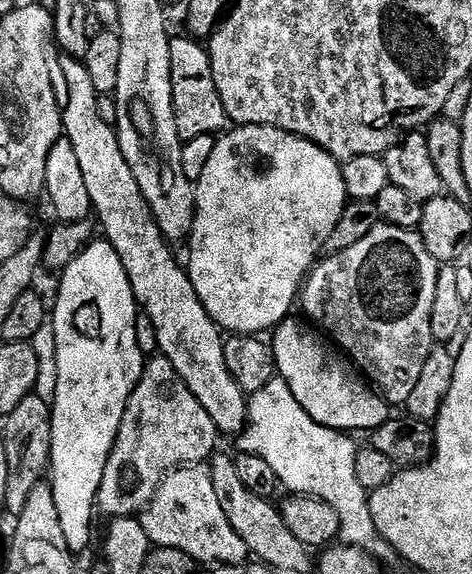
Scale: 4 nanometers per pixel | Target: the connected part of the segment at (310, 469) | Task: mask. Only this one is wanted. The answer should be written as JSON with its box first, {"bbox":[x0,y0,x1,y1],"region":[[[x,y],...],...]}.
{"bbox":[241,377,390,557],"region":[[[280,377],[268,381],[264,389],[249,396],[241,439],[241,450],[247,455],[264,457],[287,492],[311,495],[336,509],[340,517],[340,539],[345,546],[364,550],[375,557],[381,556],[381,551],[390,551],[388,541],[380,537],[380,529],[376,529],[376,521],[372,521],[369,494],[360,481],[356,481],[359,444],[354,444],[350,440],[353,438],[343,432],[312,421]]]}

